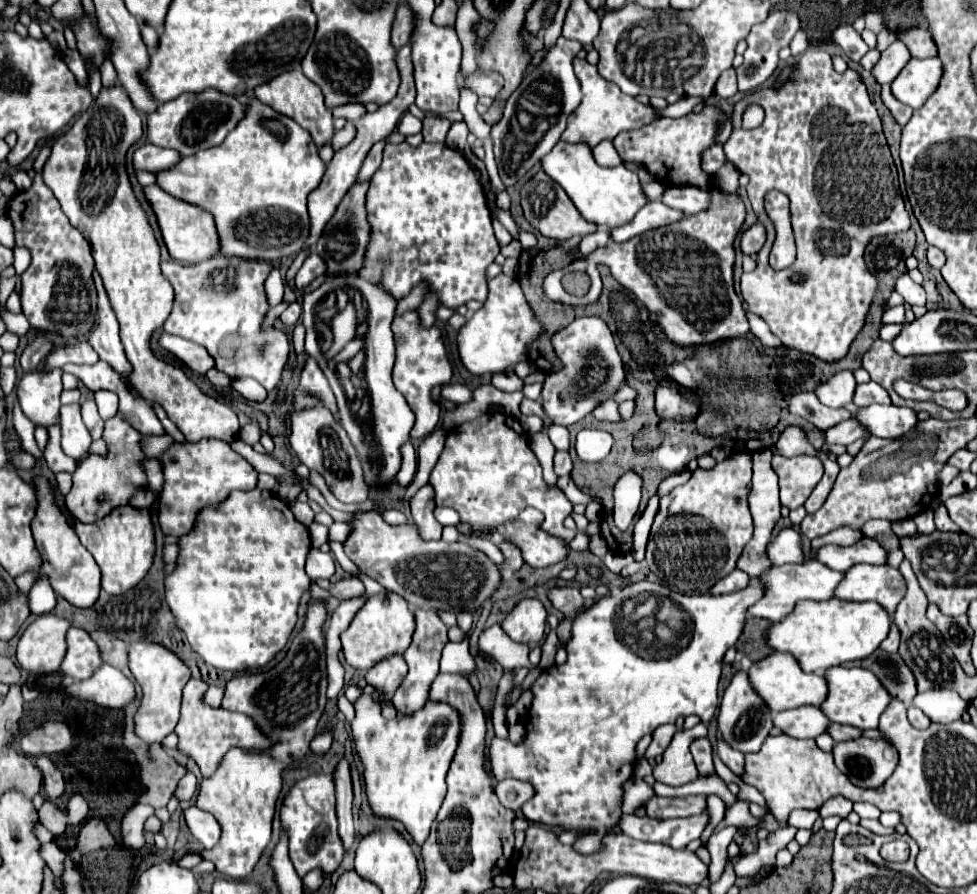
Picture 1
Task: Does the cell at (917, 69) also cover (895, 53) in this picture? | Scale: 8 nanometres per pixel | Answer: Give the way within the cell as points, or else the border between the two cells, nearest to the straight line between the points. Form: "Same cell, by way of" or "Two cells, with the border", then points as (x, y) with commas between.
Two cells, with the border (890, 85), (912, 58)

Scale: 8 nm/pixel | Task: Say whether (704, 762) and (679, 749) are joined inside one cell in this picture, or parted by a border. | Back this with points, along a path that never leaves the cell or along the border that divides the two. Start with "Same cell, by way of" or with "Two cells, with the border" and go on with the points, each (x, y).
Two cells, with the border (698, 776), (698, 769), (695, 765), (693, 754), (690, 750), (691, 743), (700, 738), (707, 738)

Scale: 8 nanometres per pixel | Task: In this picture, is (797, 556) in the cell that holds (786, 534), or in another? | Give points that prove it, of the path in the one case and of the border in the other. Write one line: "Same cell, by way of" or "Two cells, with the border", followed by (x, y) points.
Same cell, by way of (788, 545)

